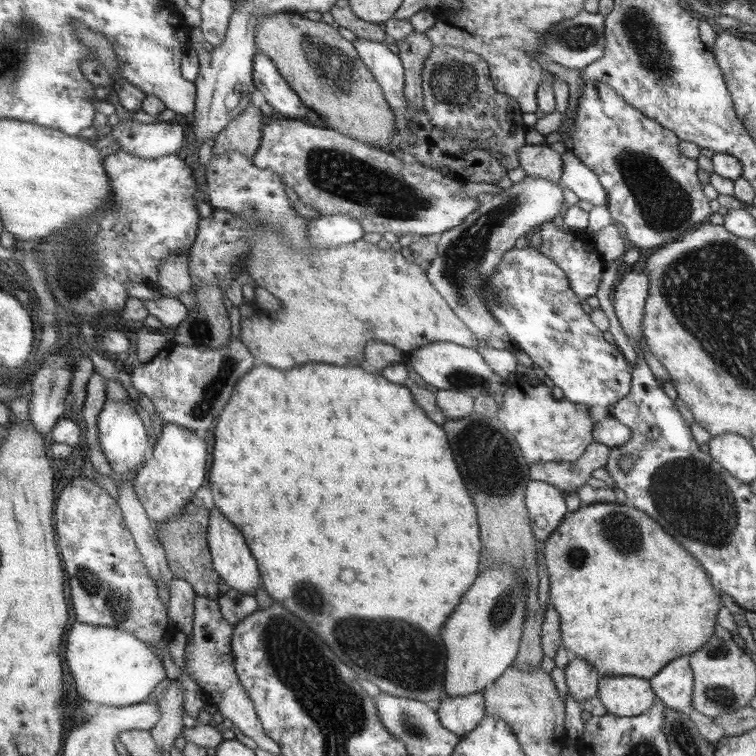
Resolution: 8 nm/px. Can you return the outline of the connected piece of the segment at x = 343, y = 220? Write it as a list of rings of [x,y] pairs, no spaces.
[[[318,214],[308,219],[310,247],[336,248],[354,244],[365,236],[365,227],[358,219],[343,215]]]

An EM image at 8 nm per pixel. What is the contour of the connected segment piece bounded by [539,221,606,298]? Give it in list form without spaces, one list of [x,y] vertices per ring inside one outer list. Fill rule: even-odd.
[[[553,221],[542,224],[539,232],[541,253],[549,255],[559,267],[562,267],[562,270],[565,270],[565,274],[569,278],[569,285],[581,298],[594,296],[597,293],[606,264],[594,248],[592,239],[582,238],[574,232],[562,230]]]

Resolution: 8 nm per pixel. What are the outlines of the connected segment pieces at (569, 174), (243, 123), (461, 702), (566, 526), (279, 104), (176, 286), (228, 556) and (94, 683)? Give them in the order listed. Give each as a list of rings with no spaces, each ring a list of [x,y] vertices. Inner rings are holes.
[[[570,151],[562,153],[562,159],[564,170],[560,185],[570,188],[579,196],[579,200],[591,202],[594,207],[606,205],[608,195],[600,184],[599,176]]]
[[[250,104],[241,116],[233,117],[229,126],[215,138],[212,156],[238,151],[252,158],[262,141],[262,118],[260,107]]]
[[[484,690],[464,696],[442,698],[435,706],[442,726],[459,737],[473,732],[485,718]]]
[[[597,503],[583,505],[575,512],[569,512],[561,525],[557,526],[548,541],[543,543],[544,558],[549,574],[549,600],[555,612],[559,615],[563,648],[570,650],[576,658],[586,660],[596,668],[600,676],[636,676],[652,678],[660,673],[669,662],[681,656],[696,653],[713,638],[716,628],[716,614],[720,608],[720,598],[710,586],[712,580],[709,572],[698,562],[696,556],[685,550],[672,535],[668,534],[662,525],[636,507],[618,503]]]
[[[259,51],[253,65],[253,79],[258,90],[264,94],[276,115],[308,121],[306,114],[311,108],[301,101],[297,91],[280,74],[273,60],[265,55]]]
[[[188,251],[174,253],[172,257],[166,257],[160,271],[160,287],[157,289],[162,297],[178,299],[178,294],[188,292],[192,286],[192,278],[188,271]]]
[[[218,508],[209,510],[207,540],[214,570],[220,575],[222,584],[226,584],[228,588],[234,588],[242,594],[256,594],[260,588],[261,572],[258,572],[260,567],[256,566],[256,560],[254,560],[242,532]]]
[[[75,622],[66,634],[66,668],[76,682],[78,696],[90,705],[125,707],[146,703],[152,690],[166,680],[166,671],[158,652],[122,627]]]

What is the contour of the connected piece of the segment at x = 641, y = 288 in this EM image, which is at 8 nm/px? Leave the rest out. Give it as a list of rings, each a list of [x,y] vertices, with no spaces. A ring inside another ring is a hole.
[[[644,268],[628,272],[622,282],[615,286],[614,311],[624,332],[630,340],[640,343],[644,304],[648,298],[649,277]]]

